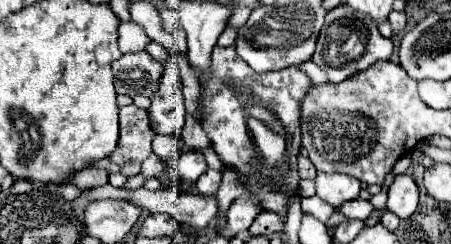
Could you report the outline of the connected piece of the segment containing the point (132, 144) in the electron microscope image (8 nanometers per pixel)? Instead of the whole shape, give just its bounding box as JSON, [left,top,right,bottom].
[110,104,154,176]

